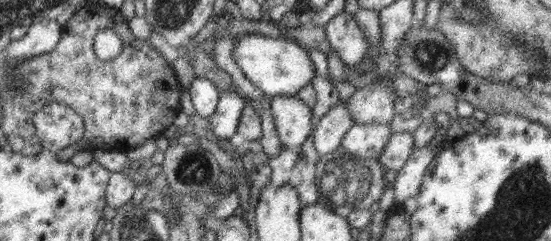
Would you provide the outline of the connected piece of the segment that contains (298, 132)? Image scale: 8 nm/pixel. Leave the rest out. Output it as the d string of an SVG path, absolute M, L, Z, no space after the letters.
M274 95L272 115L278 139L284 148L300 149L312 131L311 108L295 96Z

